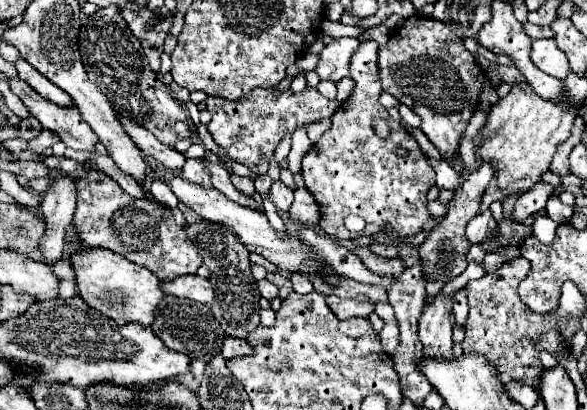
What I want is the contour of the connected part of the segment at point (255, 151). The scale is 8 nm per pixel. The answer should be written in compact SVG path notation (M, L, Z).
M276 88L254 89L240 101L226 101L218 97L206 99L206 109L212 113L212 121L208 123L208 131L218 145L222 145L230 159L244 163L252 173L262 175L268 171L268 163L272 159L274 149L282 141L284 133L292 133L298 125L314 123L324 117L332 117L332 113L340 107L340 101L324 99L316 89L304 89L302 93L288 91L279 92Z

